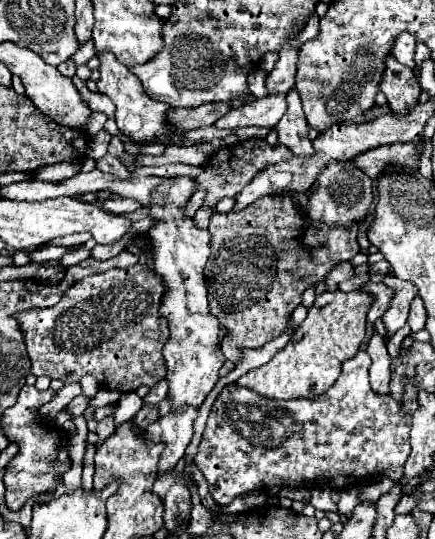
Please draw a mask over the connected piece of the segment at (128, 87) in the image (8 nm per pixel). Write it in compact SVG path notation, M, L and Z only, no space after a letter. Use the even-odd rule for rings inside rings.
M98 52L96 58L100 60L100 80L96 82L98 92L106 94L114 106L116 106L116 124L120 128L120 132L124 132L126 136L134 138L134 140L152 140L152 138L170 138L172 130L166 126L166 110L170 108L168 104L150 98L144 88L142 82L120 62L116 60L116 56L112 52Z

